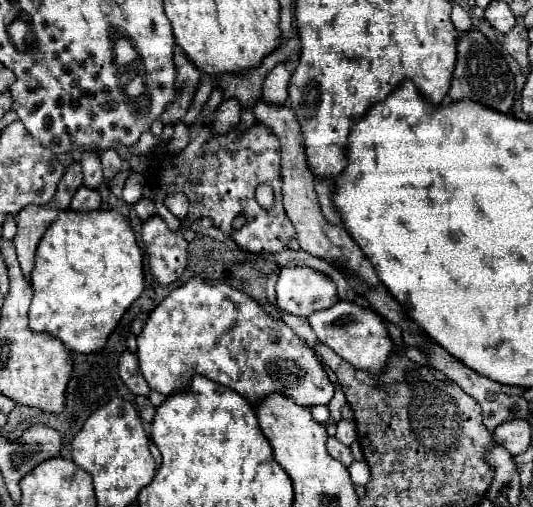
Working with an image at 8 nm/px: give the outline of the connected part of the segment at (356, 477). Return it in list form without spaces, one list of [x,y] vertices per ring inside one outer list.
[[[365,460],[354,461],[348,471],[354,485],[365,486],[370,479],[370,468]]]

